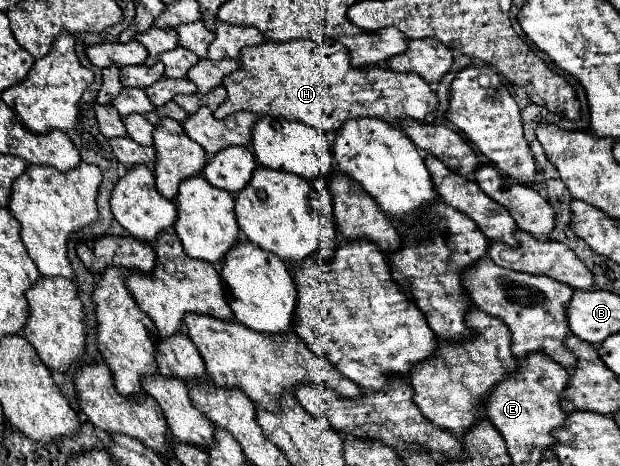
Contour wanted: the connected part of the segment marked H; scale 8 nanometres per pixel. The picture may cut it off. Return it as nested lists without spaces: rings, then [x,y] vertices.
[[[266,40],[258,46],[242,48],[240,68],[222,80],[228,96],[216,108],[214,116],[222,120],[234,112],[250,110],[258,116],[300,120],[320,132],[338,132],[338,128],[350,118],[374,116],[396,124],[402,118],[424,120],[428,112],[436,110],[436,94],[418,74],[400,74],[390,68],[370,66],[368,70],[366,68],[365,78],[359,73],[354,73],[351,78],[351,70],[359,68],[351,68],[346,50],[334,52],[334,48],[340,48],[340,42],[318,46],[312,40]]]

